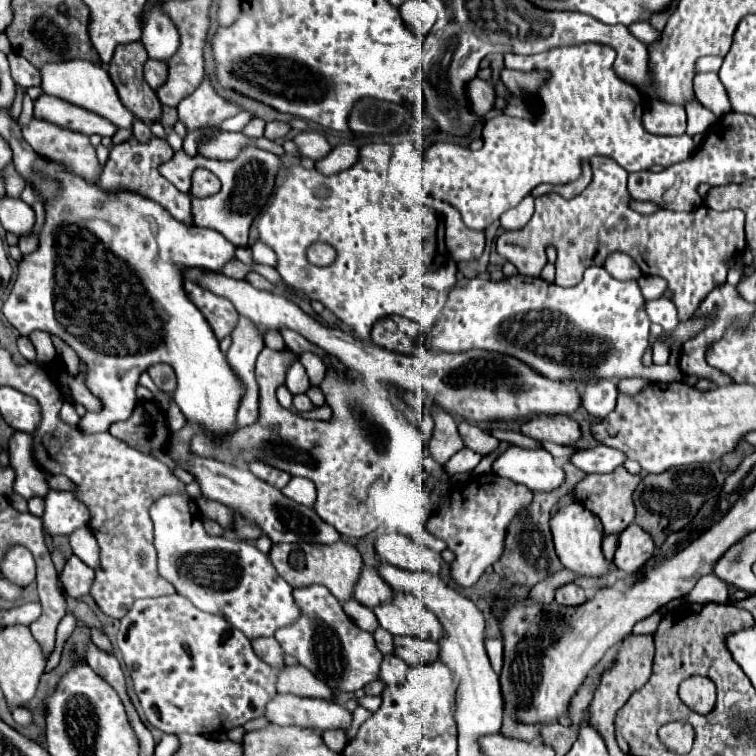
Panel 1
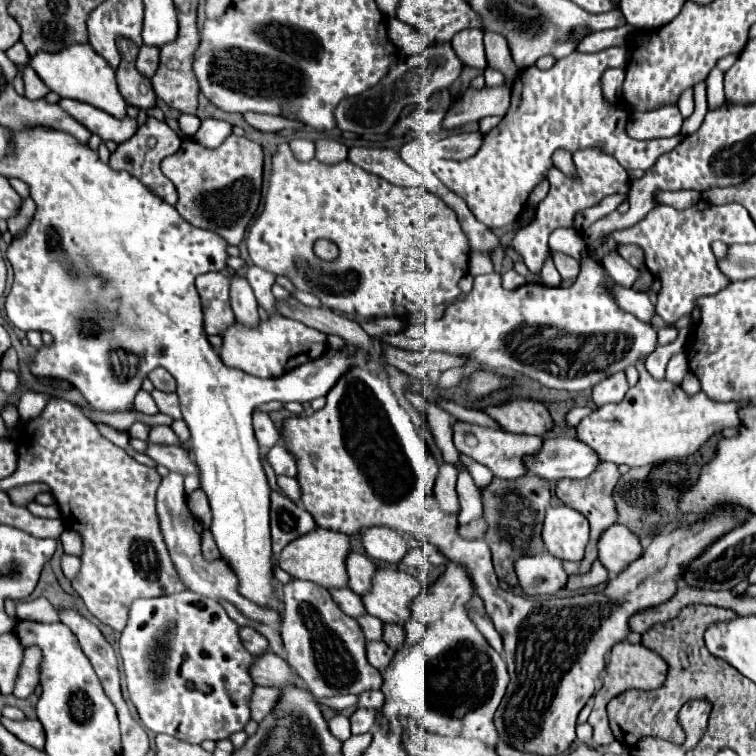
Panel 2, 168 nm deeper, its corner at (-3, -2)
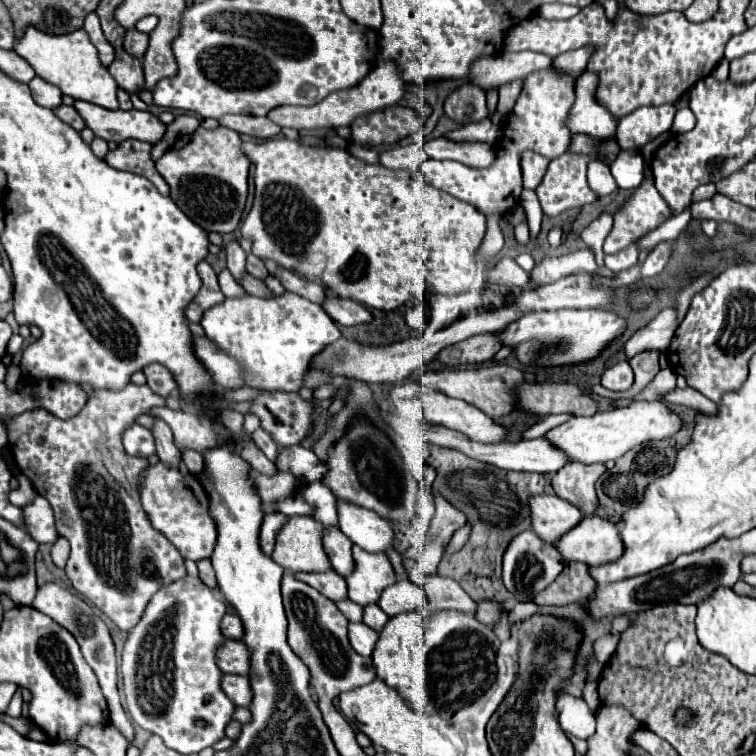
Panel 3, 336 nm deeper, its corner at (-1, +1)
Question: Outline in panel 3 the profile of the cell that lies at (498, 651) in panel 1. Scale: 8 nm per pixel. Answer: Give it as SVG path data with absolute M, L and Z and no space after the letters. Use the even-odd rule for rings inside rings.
M428 576L424 582L424 592L428 598L426 610L430 614L446 610L446 608L456 608L460 612L472 612L476 608L474 600L452 578Z

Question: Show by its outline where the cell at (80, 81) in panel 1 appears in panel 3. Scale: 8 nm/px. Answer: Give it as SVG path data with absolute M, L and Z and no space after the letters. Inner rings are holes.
M28 26L24 36L16 40L14 52L34 68L36 76L58 86L62 94L72 96L74 100L86 100L102 108L110 108L110 110L118 108L118 100L116 100L118 84L114 82L110 72L100 64L98 52L82 28L70 34L56 36L56 34L46 34L34 26Z

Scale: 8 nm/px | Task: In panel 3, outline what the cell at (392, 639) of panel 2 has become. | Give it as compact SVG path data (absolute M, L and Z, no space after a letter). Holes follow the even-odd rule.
M374 604L374 606L364 606L364 616L362 616L362 622L366 626L370 626L372 630L380 632L384 628L384 624L388 622L388 616Z

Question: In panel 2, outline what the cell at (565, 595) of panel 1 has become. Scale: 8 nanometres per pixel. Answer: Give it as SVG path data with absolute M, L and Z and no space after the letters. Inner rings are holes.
M550 553L526 555L516 561L516 573L520 587L526 595L556 595L564 589L568 575L562 569L562 561Z

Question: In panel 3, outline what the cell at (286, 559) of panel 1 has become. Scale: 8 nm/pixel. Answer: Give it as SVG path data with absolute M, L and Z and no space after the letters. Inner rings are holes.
M308 516L288 518L278 530L272 560L290 572L326 572L330 560L322 548L324 526Z

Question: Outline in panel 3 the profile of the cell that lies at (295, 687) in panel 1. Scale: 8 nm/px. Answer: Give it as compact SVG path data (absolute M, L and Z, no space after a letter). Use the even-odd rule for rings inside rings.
M226 640L218 650L218 668L226 674L250 672L250 650L240 640Z

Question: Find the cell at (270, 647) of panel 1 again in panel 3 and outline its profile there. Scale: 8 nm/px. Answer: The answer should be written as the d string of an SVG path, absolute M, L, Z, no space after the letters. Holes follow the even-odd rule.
M224 614L222 618L222 634L226 638L232 638L232 640L240 640L242 634L244 634L244 628L242 628L242 622L236 614Z

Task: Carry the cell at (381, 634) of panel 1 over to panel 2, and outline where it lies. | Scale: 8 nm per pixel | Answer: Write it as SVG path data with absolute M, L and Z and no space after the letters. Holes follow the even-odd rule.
M362 615L358 623L360 623L368 641L382 641L382 627L384 627L382 621L378 621L372 615Z

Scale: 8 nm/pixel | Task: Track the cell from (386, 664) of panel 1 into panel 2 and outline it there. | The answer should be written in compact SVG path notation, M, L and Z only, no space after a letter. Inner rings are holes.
M370 641L370 643L368 643L368 661L370 661L378 671L384 671L384 669L390 665L392 657L394 657L394 649L390 649L384 641L378 641L378 643Z

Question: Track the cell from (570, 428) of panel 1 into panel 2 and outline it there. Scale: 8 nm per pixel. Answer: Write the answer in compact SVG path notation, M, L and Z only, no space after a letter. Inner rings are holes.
M512 399L500 407L488 407L486 413L500 423L504 431L524 433L524 435L546 435L554 429L554 419L550 411L538 403L528 399Z

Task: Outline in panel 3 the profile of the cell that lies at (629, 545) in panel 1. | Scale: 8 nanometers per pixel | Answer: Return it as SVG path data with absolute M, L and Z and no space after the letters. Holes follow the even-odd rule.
M586 514L582 522L578 522L570 534L558 538L554 546L568 562L584 562L588 566L614 562L624 552L616 524L596 514Z

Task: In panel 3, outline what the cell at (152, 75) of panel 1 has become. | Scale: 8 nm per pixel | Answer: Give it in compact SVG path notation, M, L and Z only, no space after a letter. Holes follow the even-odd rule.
M136 28L126 30L126 34L124 34L124 48L130 54L134 54L136 58L142 58L144 52L146 52L146 48L148 48L148 34L138 32Z

